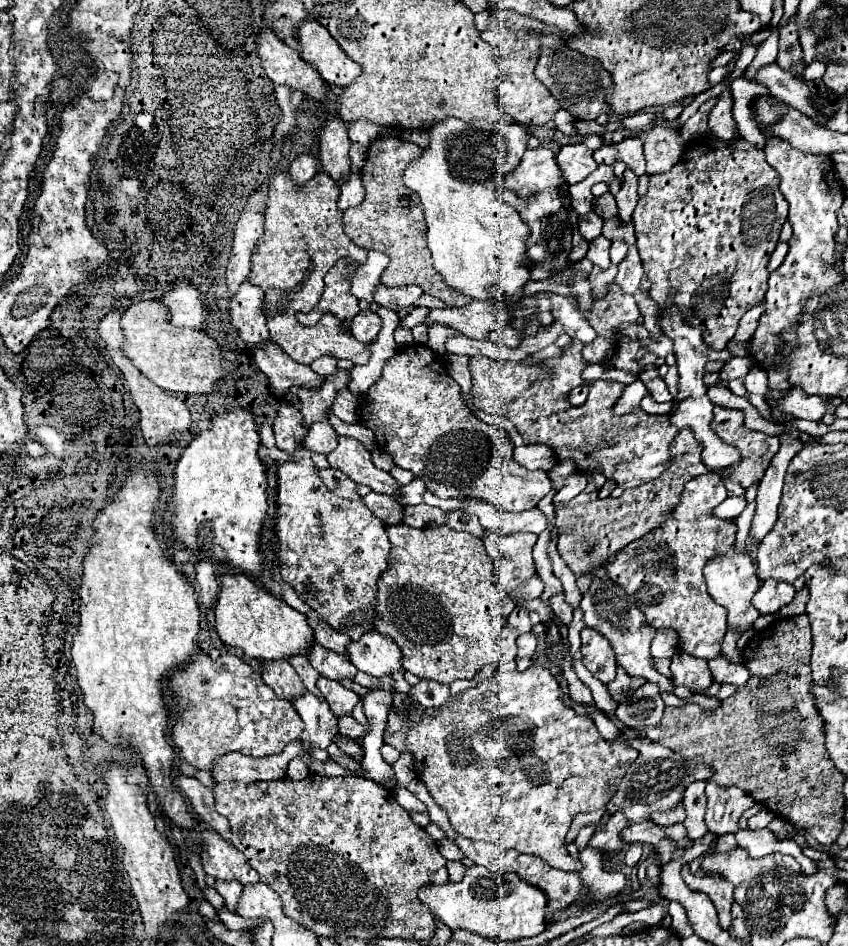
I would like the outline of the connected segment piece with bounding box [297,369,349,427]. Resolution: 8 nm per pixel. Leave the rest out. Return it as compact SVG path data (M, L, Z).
M339 369L337 375L331 375L325 379L325 385L321 389L297 389L299 395L299 411L303 413L301 425L311 427L317 421L327 421L327 411L331 409L335 395L339 389L345 389L349 383L349 373L345 369Z

